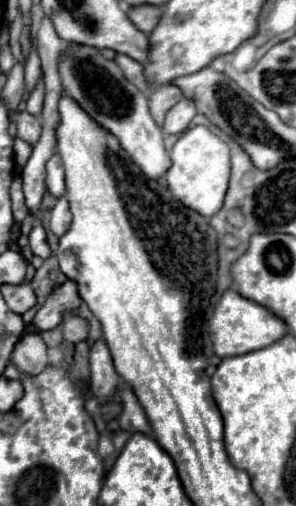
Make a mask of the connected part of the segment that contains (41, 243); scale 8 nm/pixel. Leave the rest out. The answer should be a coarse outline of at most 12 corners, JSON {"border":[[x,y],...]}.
{"border":[[42,225],[30,233],[30,249],[34,255],[48,259],[50,245]]}

